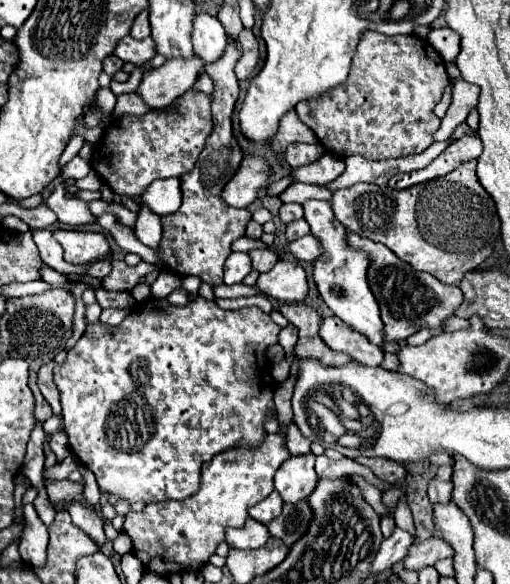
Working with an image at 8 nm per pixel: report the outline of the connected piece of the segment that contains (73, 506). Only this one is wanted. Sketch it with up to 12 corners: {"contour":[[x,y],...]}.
{"contour":[[74,500],[66,504],[78,528],[104,544],[104,520],[94,508]]}

